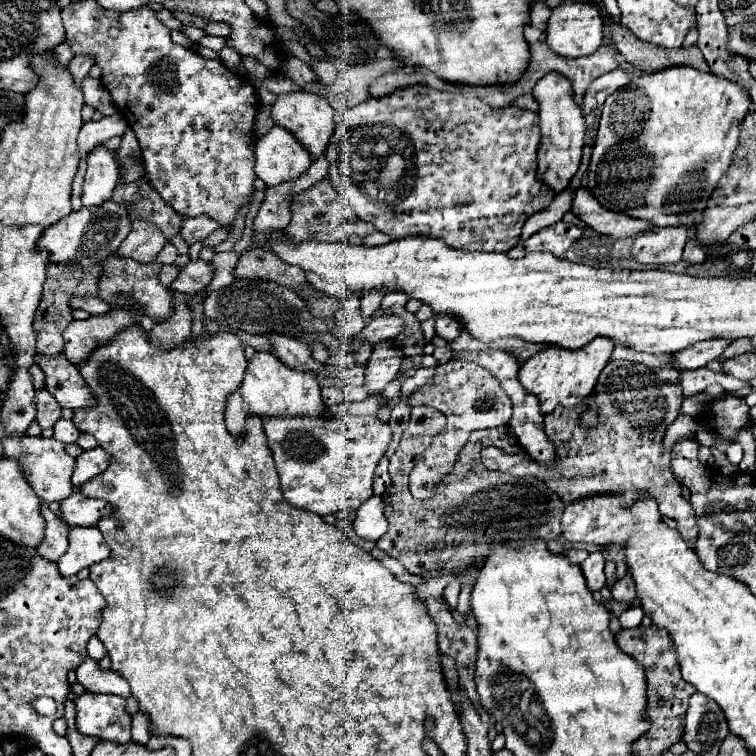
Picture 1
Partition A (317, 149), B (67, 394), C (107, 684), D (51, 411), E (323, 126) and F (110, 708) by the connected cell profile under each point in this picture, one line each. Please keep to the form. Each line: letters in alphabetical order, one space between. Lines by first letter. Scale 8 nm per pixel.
A E
B
C
D
F

